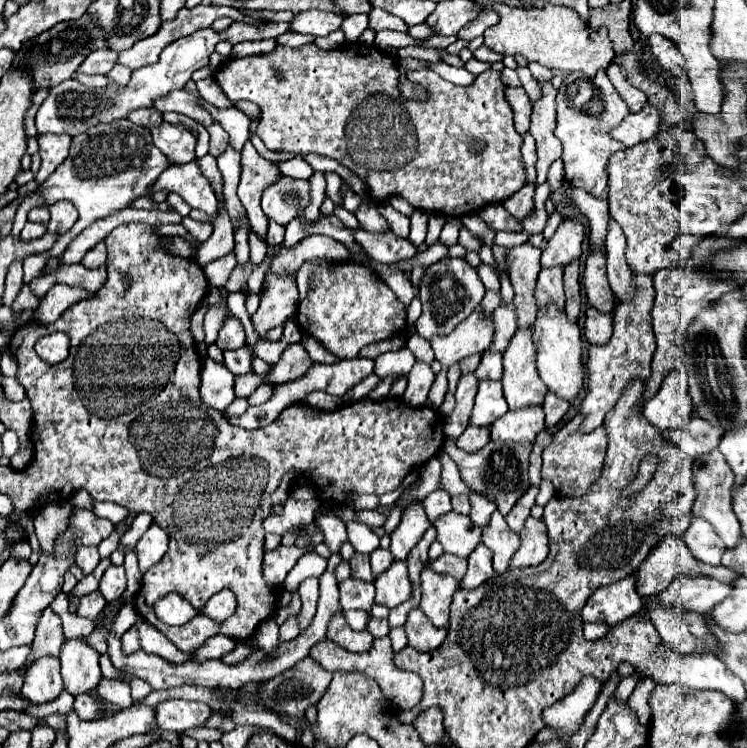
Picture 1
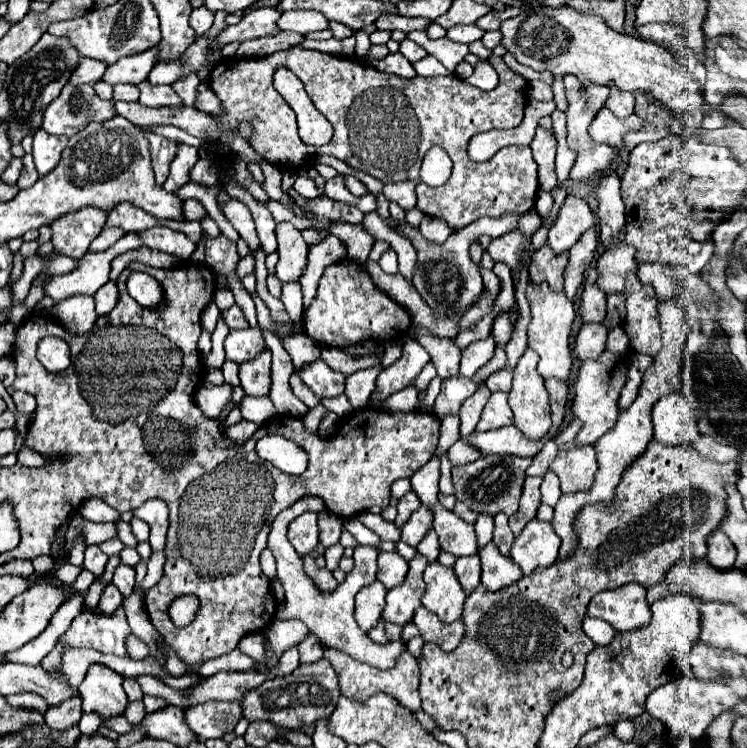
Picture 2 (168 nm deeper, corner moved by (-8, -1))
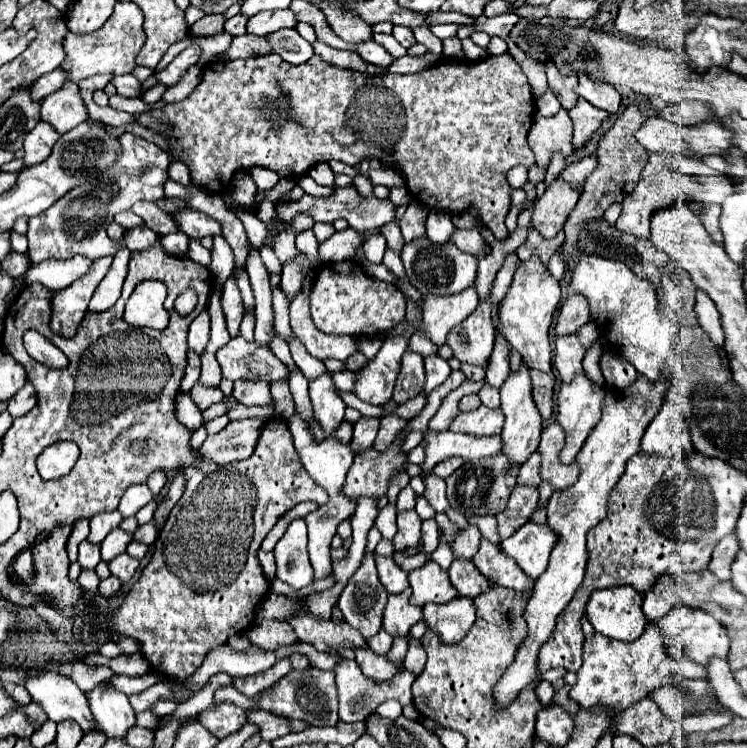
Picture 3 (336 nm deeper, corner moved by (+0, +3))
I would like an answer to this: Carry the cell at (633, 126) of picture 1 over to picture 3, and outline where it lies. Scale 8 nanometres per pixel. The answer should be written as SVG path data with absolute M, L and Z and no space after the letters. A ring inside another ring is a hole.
M579 100L579 104L569 110L569 118L575 124L575 132L573 132L573 144L575 146L585 146L587 140L601 128L601 124L609 118L609 112L595 108L593 104L589 104L587 100Z

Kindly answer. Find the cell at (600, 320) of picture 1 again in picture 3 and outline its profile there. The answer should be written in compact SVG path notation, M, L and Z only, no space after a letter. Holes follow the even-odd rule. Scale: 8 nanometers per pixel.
M577 334L569 336L557 336L555 340L555 366L563 378L563 382L569 382L577 372L583 372L583 356L585 348L579 342Z

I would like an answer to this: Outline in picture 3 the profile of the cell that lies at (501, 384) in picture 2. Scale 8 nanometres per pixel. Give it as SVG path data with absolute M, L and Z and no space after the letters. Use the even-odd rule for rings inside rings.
M485 384L485 386L479 390L479 398L481 398L481 402L483 402L485 406L489 406L489 408L497 408L497 406L499 406L499 390L493 388L493 386L489 386L489 384Z

